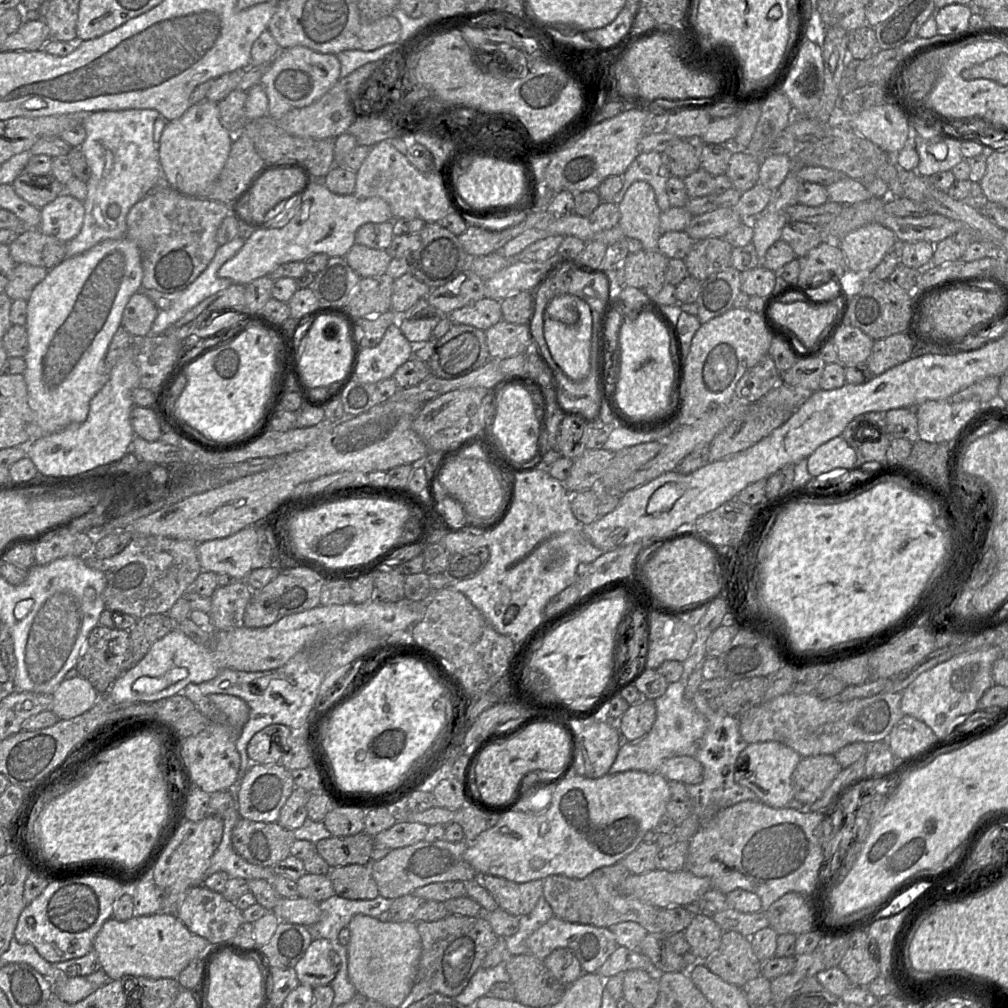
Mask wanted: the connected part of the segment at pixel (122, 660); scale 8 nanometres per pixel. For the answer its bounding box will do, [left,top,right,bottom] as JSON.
[75,625,133,695]

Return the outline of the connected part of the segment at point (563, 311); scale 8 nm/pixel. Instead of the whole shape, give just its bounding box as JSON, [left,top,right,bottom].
[543,295,593,382]

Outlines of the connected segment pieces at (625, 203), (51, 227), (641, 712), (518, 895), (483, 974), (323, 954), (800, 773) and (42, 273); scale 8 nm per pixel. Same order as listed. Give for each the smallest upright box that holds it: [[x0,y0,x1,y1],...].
[[618,181,660,250],[38,192,84,242],[617,699,656,742],[477,875,543,917],[453,960,510,1006],[293,939,340,988],[791,755,841,805],[4,264,48,301]]

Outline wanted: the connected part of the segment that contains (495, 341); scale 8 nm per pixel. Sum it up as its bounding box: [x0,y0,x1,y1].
[485,320,530,361]

